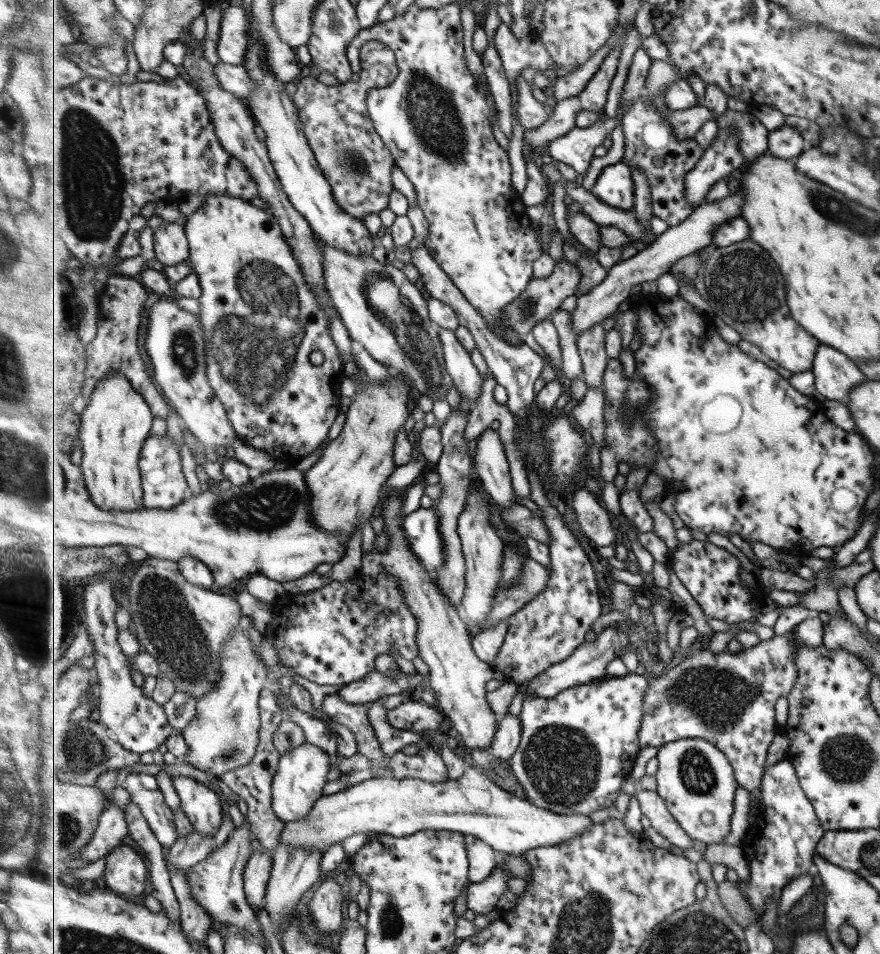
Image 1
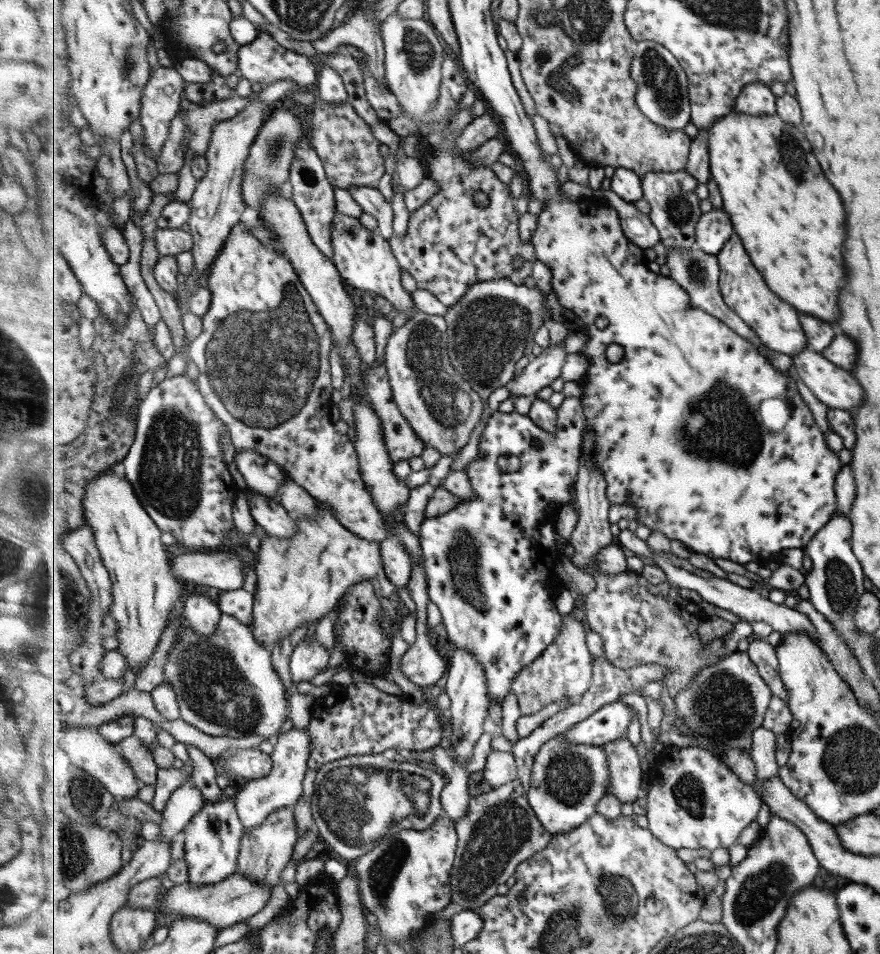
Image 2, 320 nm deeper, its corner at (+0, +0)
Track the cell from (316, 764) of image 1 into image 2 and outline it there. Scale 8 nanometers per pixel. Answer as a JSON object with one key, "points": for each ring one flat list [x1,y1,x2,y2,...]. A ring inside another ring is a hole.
{"points":[[293,807,279,809,279,811,270,814,262,826,257,826,255,830,247,832,244,836,238,858,238,870,242,871,242,874,248,874,249,878,268,882,272,886,281,884,283,872,285,872,287,864,291,862,298,838,299,825,297,825,297,817,293,813]]}

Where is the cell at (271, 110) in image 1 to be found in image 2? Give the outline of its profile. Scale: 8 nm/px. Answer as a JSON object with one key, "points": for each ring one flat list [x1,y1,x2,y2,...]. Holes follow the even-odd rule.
{"points":[[342,211,336,212,332,222,335,254,333,262,346,283,387,299,399,313,411,313,416,308,412,294,402,284,402,265,394,253,398,247,381,233,369,230,359,219]]}

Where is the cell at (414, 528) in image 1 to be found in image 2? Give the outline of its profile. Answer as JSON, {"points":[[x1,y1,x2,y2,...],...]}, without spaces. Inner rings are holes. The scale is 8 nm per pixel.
{"points":[[579,396,565,398,562,405,557,409,557,426,556,433,551,436,549,432,543,430,541,426,531,420,529,414,517,414,512,412,510,414,503,414,503,412,492,412,486,426,482,430,479,438,479,451,476,457,465,466,467,476,471,478,471,486,473,487,476,497,464,499,453,510,447,514,441,514,435,518,427,518,422,524,420,541,422,542,423,555,425,555,426,577,428,578,428,593,430,600,435,603,442,612,443,624,446,627,446,634,454,648,464,648,471,654,477,657,477,660,485,667,485,674,487,675,487,684,489,687,490,700,497,700,498,702,505,702,505,696,512,691,514,680,518,674,532,662,548,650,548,648,558,638,562,631,562,624,564,623,564,616,559,614,557,608,557,598,554,592,554,584,557,588,564,587,560,576,557,574,557,563,561,558,558,547,558,538,555,531,555,517,554,512,564,502,569,502,573,498,571,488,575,490,575,484,578,479,580,471,580,460,582,457,582,444,584,442,584,434,586,428,585,409]]}

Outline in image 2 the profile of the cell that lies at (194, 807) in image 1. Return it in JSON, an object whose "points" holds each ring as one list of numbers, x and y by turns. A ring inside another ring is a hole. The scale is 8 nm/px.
{"points":[[219,800,206,804,185,828,185,859,189,869,189,881,198,884,217,885,238,871,238,858,245,836,245,826,239,818,234,800]]}

